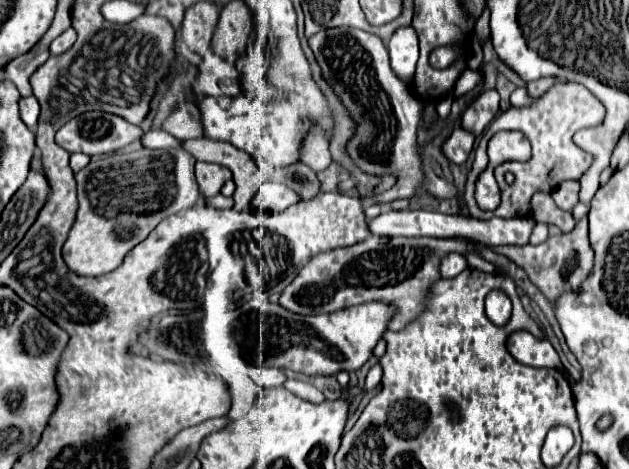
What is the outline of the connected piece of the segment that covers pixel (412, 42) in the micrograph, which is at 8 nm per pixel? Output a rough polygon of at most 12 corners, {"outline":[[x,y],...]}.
{"outline":[[412,25],[388,41],[394,73],[408,83],[418,61]]}

